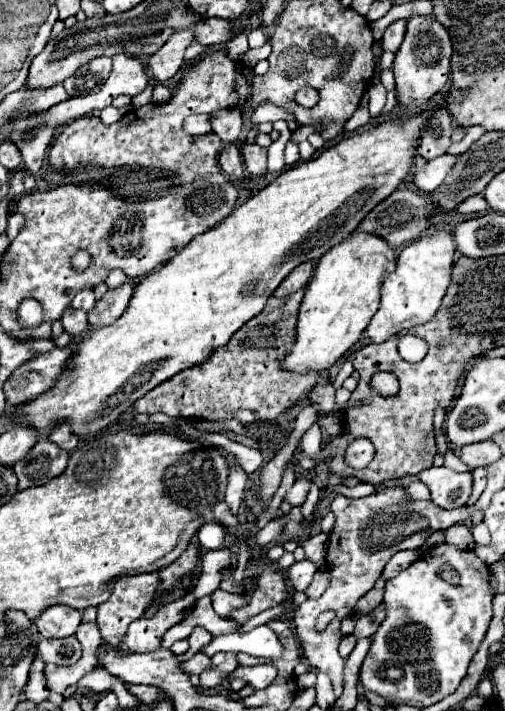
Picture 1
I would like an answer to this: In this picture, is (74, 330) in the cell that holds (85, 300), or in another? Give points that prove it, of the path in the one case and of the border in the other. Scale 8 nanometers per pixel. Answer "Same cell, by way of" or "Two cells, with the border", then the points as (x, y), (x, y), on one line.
Two cells, with the border (71, 306), (73, 309), (82, 309), (83, 311), (85, 311), (85, 313), (88, 314)

